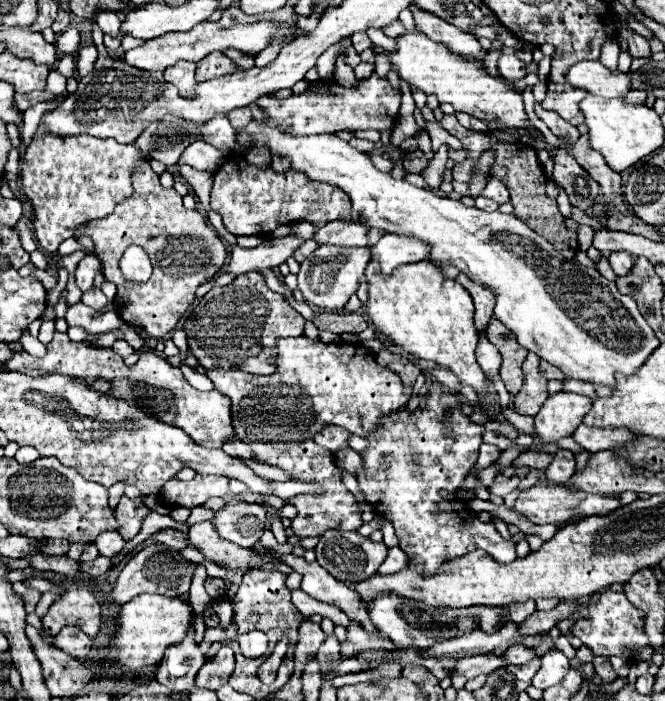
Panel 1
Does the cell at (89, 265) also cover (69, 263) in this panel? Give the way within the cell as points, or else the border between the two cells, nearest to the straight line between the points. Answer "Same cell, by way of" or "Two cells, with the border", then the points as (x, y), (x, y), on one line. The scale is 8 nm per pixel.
Two cells, with the border (75, 275), (76, 268), (78, 267), (80, 260), (82, 260), (82, 258), (84, 258), (84, 256), (86, 255)

